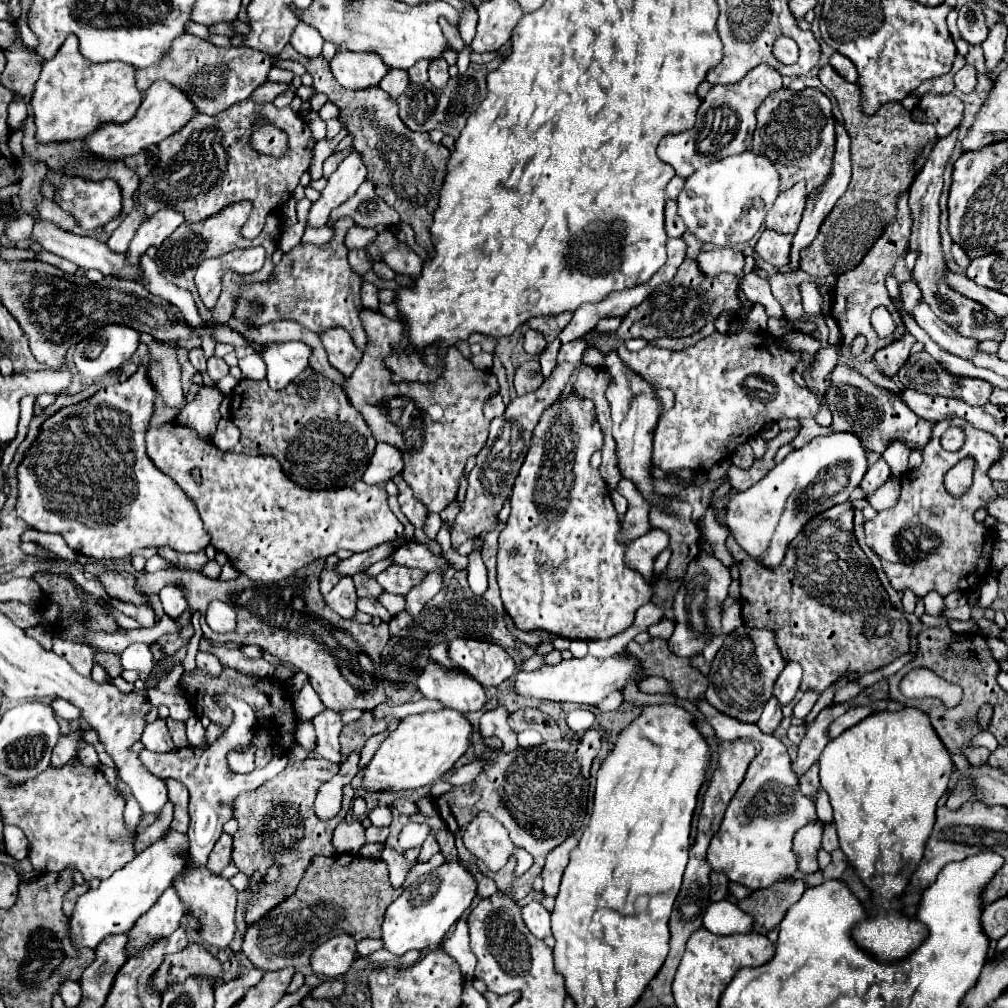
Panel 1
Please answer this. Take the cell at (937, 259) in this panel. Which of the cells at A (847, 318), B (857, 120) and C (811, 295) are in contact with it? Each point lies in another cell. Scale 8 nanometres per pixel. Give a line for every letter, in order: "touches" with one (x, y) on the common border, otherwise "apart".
A: touches (910, 217)
B: touches (924, 165)
C: apart

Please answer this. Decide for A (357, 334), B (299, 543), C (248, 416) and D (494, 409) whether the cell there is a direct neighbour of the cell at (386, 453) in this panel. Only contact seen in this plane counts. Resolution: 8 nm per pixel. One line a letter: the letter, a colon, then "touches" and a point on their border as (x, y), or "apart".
A: apart
B: touches (371, 483)
C: touches (370, 461)
D: apart

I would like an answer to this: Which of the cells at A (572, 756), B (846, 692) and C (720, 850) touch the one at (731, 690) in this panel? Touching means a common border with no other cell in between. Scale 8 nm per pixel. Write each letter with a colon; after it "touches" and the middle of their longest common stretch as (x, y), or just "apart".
A: apart
B: apart
C: touches (727, 714)

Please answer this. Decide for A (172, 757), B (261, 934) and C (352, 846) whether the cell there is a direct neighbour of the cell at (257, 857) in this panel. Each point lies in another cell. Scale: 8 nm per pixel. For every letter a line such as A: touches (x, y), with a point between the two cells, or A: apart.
A: touches (256, 788)
B: touches (296, 888)
C: touches (332, 836)

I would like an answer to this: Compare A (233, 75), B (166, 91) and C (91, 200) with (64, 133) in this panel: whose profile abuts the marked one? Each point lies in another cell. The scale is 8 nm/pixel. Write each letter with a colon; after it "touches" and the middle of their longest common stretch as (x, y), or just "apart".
A: touches (137, 83)
B: touches (116, 122)
C: apart

